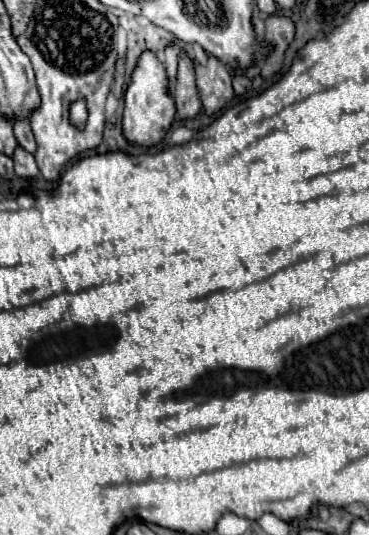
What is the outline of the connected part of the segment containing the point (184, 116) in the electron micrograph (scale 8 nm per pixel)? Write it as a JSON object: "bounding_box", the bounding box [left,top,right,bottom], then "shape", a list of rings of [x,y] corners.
{"bounding_box":[175,55,201,121],"shape":[[[185,55],[179,57],[179,73],[177,73],[177,81],[175,81],[175,107],[177,107],[179,121],[193,119],[201,111],[193,65]]]}

